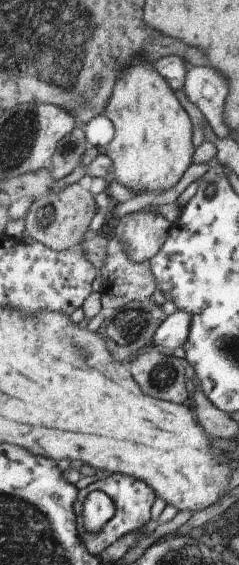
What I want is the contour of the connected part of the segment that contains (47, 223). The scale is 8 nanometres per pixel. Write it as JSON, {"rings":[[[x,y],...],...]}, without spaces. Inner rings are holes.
{"rings":[[[79,182],[75,186],[65,188],[61,194],[49,192],[45,198],[35,200],[25,216],[27,218],[25,230],[39,244],[45,244],[57,252],[69,252],[69,250],[79,248],[91,236],[89,226],[91,226],[97,210],[99,210],[99,206],[95,202],[93,192],[87,188],[85,182]]]}

